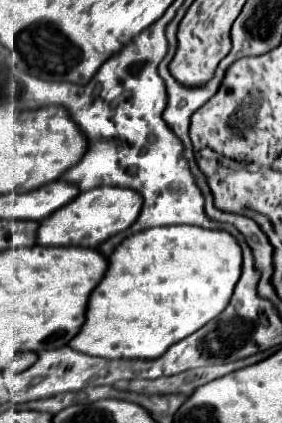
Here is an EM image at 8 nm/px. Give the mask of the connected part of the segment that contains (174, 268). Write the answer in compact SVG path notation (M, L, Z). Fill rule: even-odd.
M163 226L133 234L125 238L109 256L109 268L103 280L91 292L85 322L69 346L73 346L77 352L111 360L159 358L169 346L197 332L227 308L239 276L241 248L227 232L197 226Z

